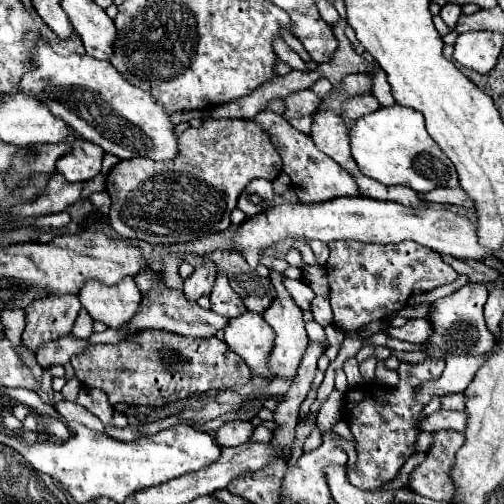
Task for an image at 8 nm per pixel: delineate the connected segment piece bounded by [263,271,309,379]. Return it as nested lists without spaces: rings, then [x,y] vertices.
[[[271,271],[271,279],[277,285],[277,293],[281,293],[281,297],[277,297],[277,301],[273,301],[273,305],[265,311],[263,319],[273,327],[275,331],[275,345],[267,357],[267,369],[269,373],[273,373],[273,377],[281,377],[281,379],[293,379],[297,373],[297,365],[301,361],[301,353],[305,351],[307,341],[307,333],[305,333],[305,321],[303,321],[303,313],[301,309],[293,303],[293,299],[289,297],[289,293],[285,293],[285,287],[281,285],[281,277],[279,273]]]

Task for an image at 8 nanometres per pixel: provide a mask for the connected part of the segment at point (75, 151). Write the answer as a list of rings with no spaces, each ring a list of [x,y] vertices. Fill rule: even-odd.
[[[77,139],[73,149],[57,161],[57,173],[65,177],[69,183],[83,183],[101,173],[101,161],[105,151],[85,139]]]

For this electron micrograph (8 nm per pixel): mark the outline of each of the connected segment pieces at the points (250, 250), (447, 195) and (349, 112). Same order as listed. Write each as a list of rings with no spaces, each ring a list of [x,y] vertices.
[[[339,197],[317,205],[301,205],[301,203],[275,205],[269,213],[261,213],[257,217],[247,219],[237,229],[233,241],[239,245],[237,251],[241,251],[245,261],[255,269],[259,265],[261,251],[285,237],[319,239],[323,243],[337,239],[355,239],[365,243],[415,241],[441,255],[451,255],[457,259],[485,259],[493,255],[489,249],[479,245],[477,223],[469,221],[465,215],[457,215],[449,209],[405,207],[401,203],[377,201],[369,197]]]
[[[455,187],[455,189],[433,189],[425,195],[419,195],[421,199],[425,201],[435,201],[435,203],[447,203],[447,205],[463,205],[463,207],[469,207],[473,209],[475,203],[471,201],[471,197],[461,189],[461,187]]]
[[[357,95],[357,97],[349,99],[347,103],[343,103],[343,113],[349,123],[353,123],[357,117],[373,113],[377,109],[379,109],[379,101],[375,99],[375,95]]]

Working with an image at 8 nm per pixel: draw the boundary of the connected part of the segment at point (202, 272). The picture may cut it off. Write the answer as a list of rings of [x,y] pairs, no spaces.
[[[205,261],[201,267],[195,269],[195,273],[189,279],[185,279],[185,287],[183,287],[185,297],[189,297],[189,301],[197,301],[201,295],[209,295],[215,275],[217,269],[213,261]]]

